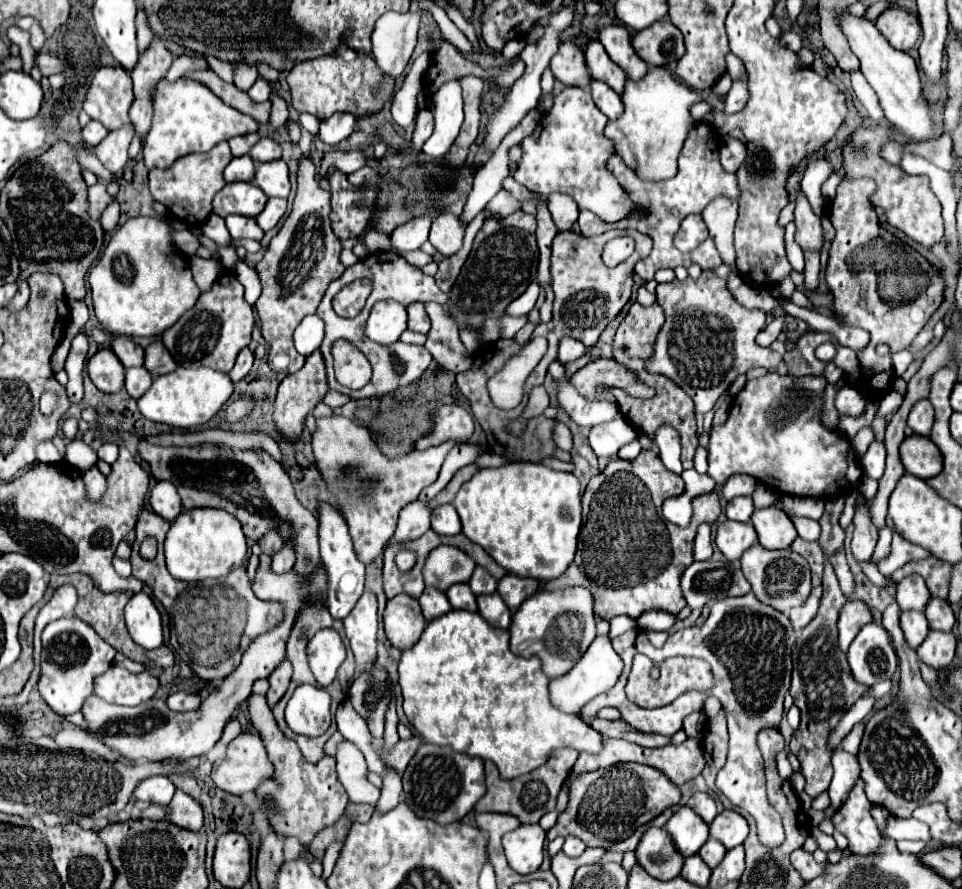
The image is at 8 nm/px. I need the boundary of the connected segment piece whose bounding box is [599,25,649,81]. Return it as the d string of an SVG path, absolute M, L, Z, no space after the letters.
M611 25L611 27L605 27L601 33L599 33L599 41L605 45L609 57L629 75L629 79L633 81L639 81L645 73L647 73L647 63L641 61L641 57L633 51L633 45L631 45L631 37L627 33L625 27L617 27L617 25Z

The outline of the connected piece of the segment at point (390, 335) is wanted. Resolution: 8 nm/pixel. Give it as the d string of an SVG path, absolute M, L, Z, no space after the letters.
M385 299L373 305L365 333L375 343L389 345L395 343L405 329L407 329L405 307L393 299Z

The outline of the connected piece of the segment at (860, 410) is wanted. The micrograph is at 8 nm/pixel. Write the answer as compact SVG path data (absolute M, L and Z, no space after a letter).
M843 387L835 399L837 411L851 417L861 417L865 413L865 405L867 405L867 399L853 387Z

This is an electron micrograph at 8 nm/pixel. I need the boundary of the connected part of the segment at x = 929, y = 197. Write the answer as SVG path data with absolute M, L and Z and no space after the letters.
M879 123L875 127L859 127L855 129L845 147L843 147L843 169L845 179L873 179L877 189L869 197L873 207L885 209L887 223L907 233L911 239L923 243L925 247L933 247L943 237L943 217L941 217L941 203L929 187L927 175L907 175L901 167L887 163L879 151L881 147L891 141L893 127L887 123Z

